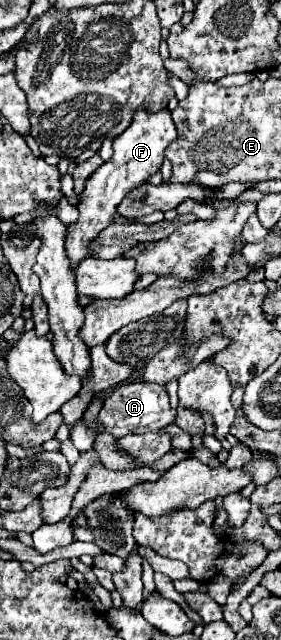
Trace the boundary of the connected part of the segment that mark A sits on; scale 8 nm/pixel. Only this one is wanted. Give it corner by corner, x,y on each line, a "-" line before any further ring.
130,381
116,385
104,400
104,407
100,409
100,425
112,433
114,437
124,437
128,433
148,433
168,427
176,421
176,411
170,407
168,393
162,385
146,383
146,381

